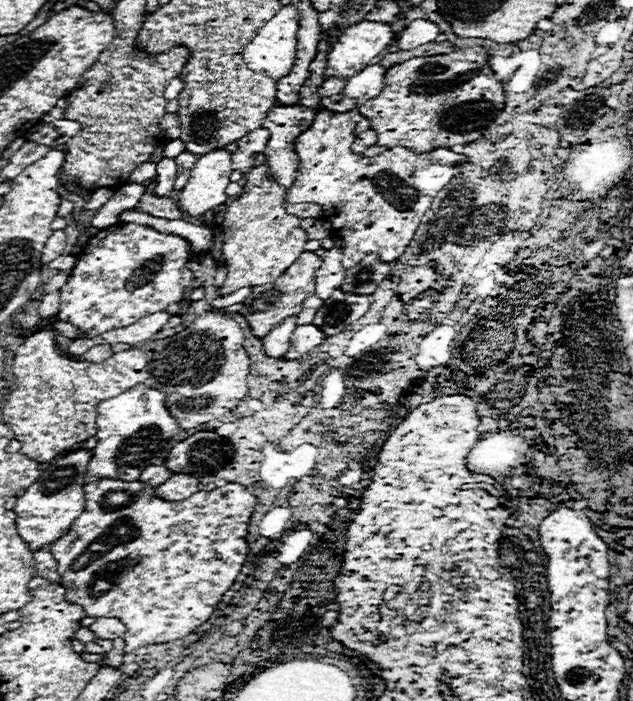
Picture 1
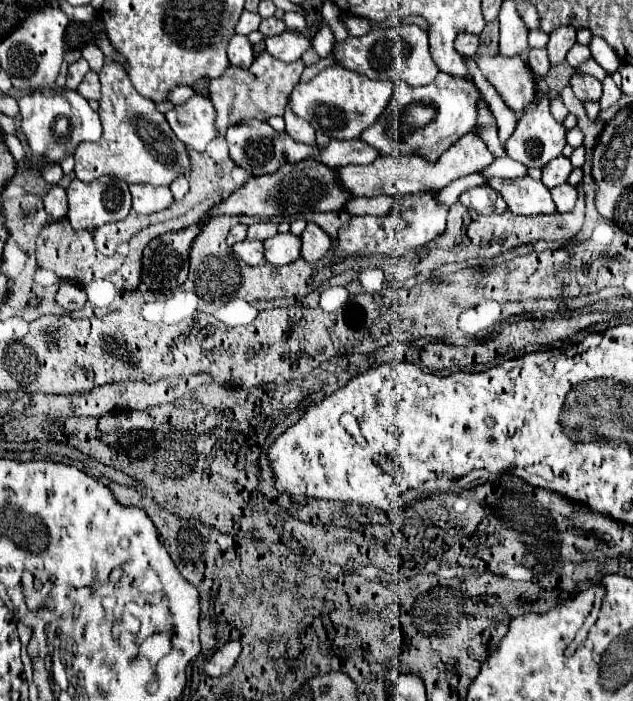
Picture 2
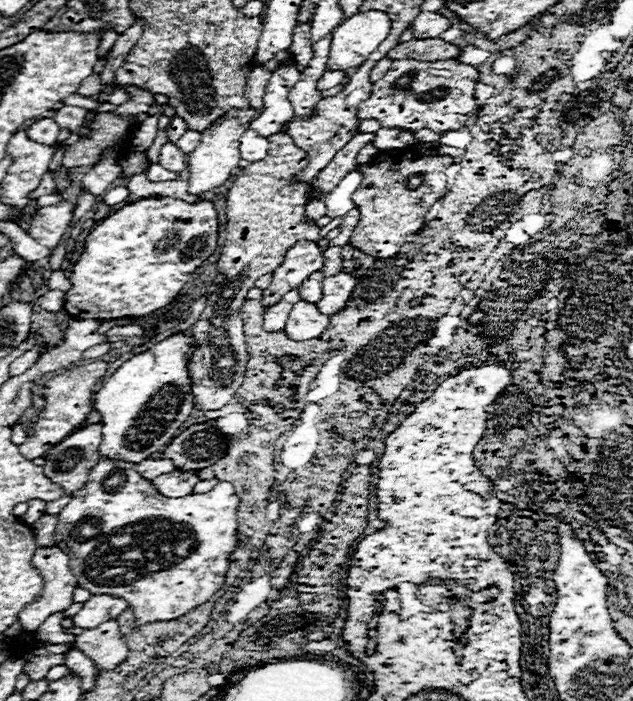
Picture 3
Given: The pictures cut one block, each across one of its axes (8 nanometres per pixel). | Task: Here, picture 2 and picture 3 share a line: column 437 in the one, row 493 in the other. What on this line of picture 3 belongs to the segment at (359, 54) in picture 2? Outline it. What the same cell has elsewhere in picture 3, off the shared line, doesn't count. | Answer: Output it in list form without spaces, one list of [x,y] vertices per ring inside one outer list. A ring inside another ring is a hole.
[[[100,424],[84,426],[84,428],[76,430],[74,434],[70,434],[68,438],[64,438],[64,442],[60,442],[58,446],[54,446],[52,450],[48,450],[46,464],[44,464],[44,474],[48,474],[48,478],[52,482],[64,486],[64,490],[66,490],[66,496],[60,498],[60,502],[48,502],[46,504],[46,512],[48,514],[60,514],[64,510],[64,506],[70,502],[70,498],[76,494],[76,490],[80,490],[80,488],[86,486],[88,472],[98,462],[98,446],[100,446],[100,440],[102,440],[100,430],[102,430]]]

